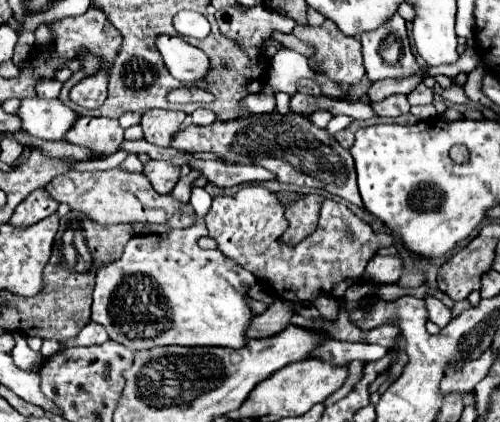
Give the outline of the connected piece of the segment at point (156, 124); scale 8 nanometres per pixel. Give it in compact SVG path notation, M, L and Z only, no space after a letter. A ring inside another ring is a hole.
M149 109L143 113L141 127L145 133L145 139L159 147L169 147L169 139L179 131L181 123L185 119L183 111L163 111L163 109Z

